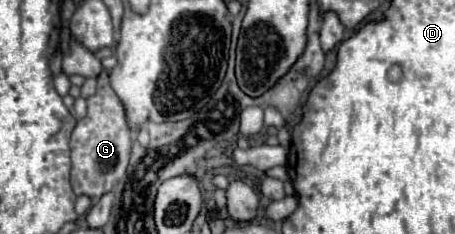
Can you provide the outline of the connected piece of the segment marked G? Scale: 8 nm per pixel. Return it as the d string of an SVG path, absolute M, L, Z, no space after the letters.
M103 70L97 78L97 92L91 98L87 98L85 120L79 120L71 132L71 186L73 186L73 192L77 196L85 194L89 198L101 198L103 194L109 194L113 190L113 186L117 184L117 180L123 178L123 174L127 170L129 150L131 150L131 130L127 128L125 110L109 84L109 72Z

